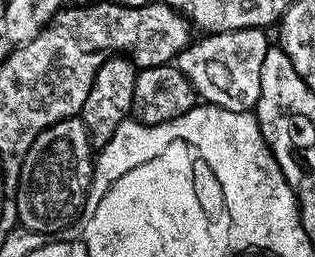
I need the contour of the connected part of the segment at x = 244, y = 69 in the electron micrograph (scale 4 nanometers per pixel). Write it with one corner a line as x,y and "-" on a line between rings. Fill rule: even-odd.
262,29
230,30
192,41
179,53
177,65
204,103
233,112
254,111
261,96
261,63
269,45

